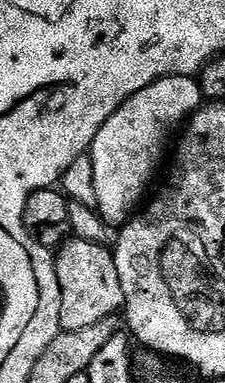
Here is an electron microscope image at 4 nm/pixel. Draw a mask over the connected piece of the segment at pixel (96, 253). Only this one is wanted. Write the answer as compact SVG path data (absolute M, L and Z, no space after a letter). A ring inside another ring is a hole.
M67 239L58 246L54 258L59 280L60 330L81 331L81 327L101 323L101 319L118 314L118 309L120 312L123 305L121 281L117 279L114 252L106 244Z

